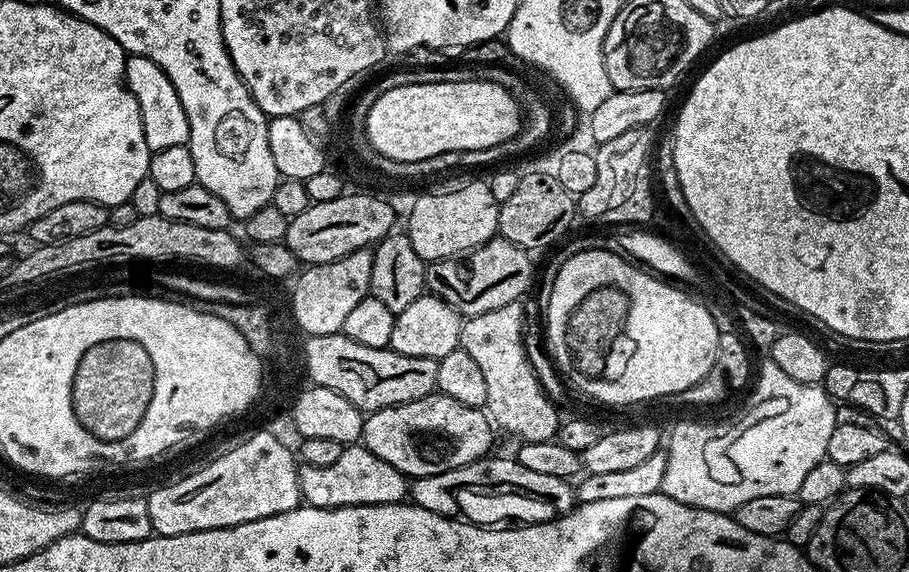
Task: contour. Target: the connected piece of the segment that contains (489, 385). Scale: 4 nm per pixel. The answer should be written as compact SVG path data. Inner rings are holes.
M517 302L498 306L498 310L486 310L486 314L469 316L460 325L460 348L482 370L486 378L486 411L497 429L505 428L512 436L521 436L524 442L555 440L560 429L562 415L548 401L532 364L524 349L524 308Z

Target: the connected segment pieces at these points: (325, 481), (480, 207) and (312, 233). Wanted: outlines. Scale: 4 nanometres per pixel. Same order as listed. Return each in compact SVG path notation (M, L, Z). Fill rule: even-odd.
M360 442L345 446L342 450L342 458L338 458L338 462L334 462L332 466L310 466L301 463L298 471L300 473L300 495L303 503L309 508L398 504L410 492L409 477L394 470L390 462L382 462L382 458L378 458Z
M472 180L453 192L437 196L420 196L412 204L406 231L414 250L426 262L463 257L497 235L500 205L491 187L480 180Z
M364 192L345 194L334 198L334 202L312 202L309 203L302 214L291 217L288 229L283 238L283 243L294 253L301 265L311 266L313 264L329 264L343 256L349 256L352 252L365 251L369 246L375 246L389 235L397 227L396 212L380 196L367 196Z

